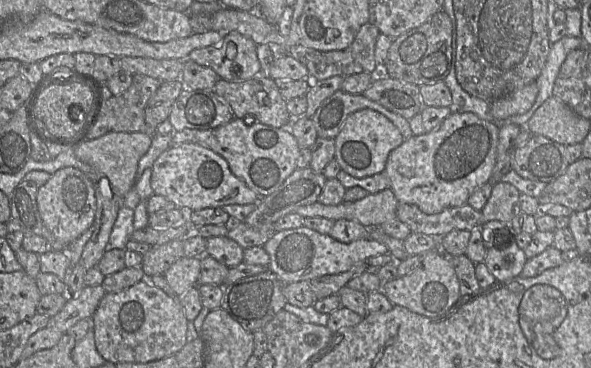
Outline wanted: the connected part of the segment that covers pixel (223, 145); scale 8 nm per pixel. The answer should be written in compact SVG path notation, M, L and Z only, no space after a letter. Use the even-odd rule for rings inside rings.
M233 118L214 129L174 131L171 146L182 143L198 144L221 155L228 162L231 172L259 197L273 193L282 185L297 168L296 162L300 154L300 147L289 128L275 128L260 122L247 125L242 118Z

